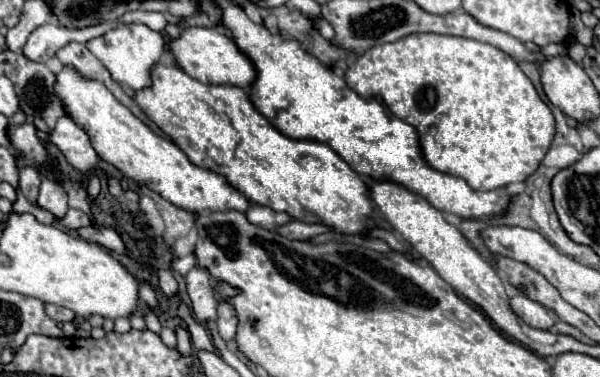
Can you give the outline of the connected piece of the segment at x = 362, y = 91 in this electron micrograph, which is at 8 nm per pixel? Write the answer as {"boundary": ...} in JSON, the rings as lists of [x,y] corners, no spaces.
{"boundary":[[[411,34],[411,36],[405,36],[403,40],[397,40],[393,44],[379,44],[379,46],[373,46],[371,50],[367,50],[365,54],[361,54],[355,60],[355,64],[345,74],[345,82],[351,90],[355,90],[363,98],[381,98],[397,118],[401,118],[403,122],[417,128],[419,142],[421,142],[421,148],[423,148],[423,156],[425,156],[429,166],[433,166],[439,172],[463,178],[475,190],[495,190],[495,188],[507,186],[511,182],[527,180],[539,168],[539,164],[541,164],[543,156],[547,154],[547,150],[553,142],[553,136],[555,136],[555,118],[553,118],[549,106],[539,98],[531,80],[519,68],[517,60],[513,60],[503,50],[499,50],[491,44],[479,42],[479,40],[459,38],[459,36],[441,36],[441,34]]]}

